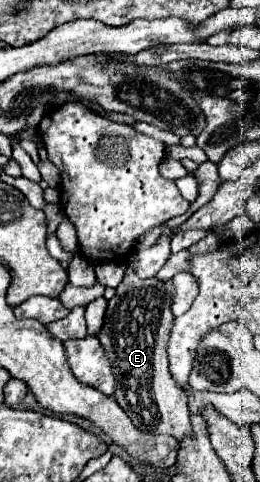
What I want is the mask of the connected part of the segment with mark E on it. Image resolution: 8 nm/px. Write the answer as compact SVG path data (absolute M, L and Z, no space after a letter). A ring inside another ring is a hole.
M130 267L122 283L116 287L116 295L108 301L104 325L98 331L98 339L106 351L116 379L114 399L132 419L132 423L146 433L168 433L182 439L192 431L190 415L186 409L186 393L180 389L168 373L166 339L172 323L172 281L138 279Z

